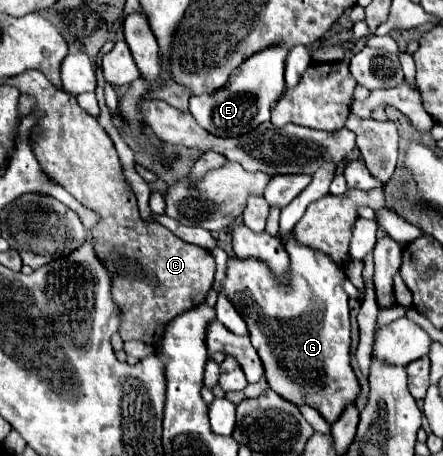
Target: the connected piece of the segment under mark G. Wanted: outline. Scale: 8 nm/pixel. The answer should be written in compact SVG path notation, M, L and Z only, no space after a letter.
M294 232L286 234L282 238L282 244L290 256L288 276L276 276L262 260L256 258L228 258L226 278L222 280L220 290L228 296L228 300L248 324L248 336L264 362L270 388L284 396L284 400L288 402L294 402L298 406L312 406L326 418L326 422L332 424L338 420L346 404L356 402L360 390L350 366L350 314L348 296L342 288L346 280L344 268L324 252L300 244L294 238Z

